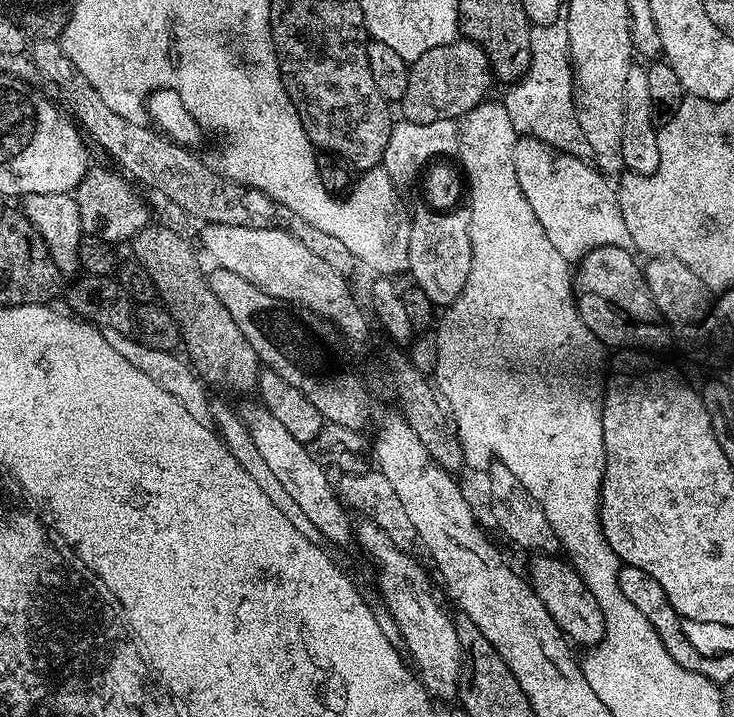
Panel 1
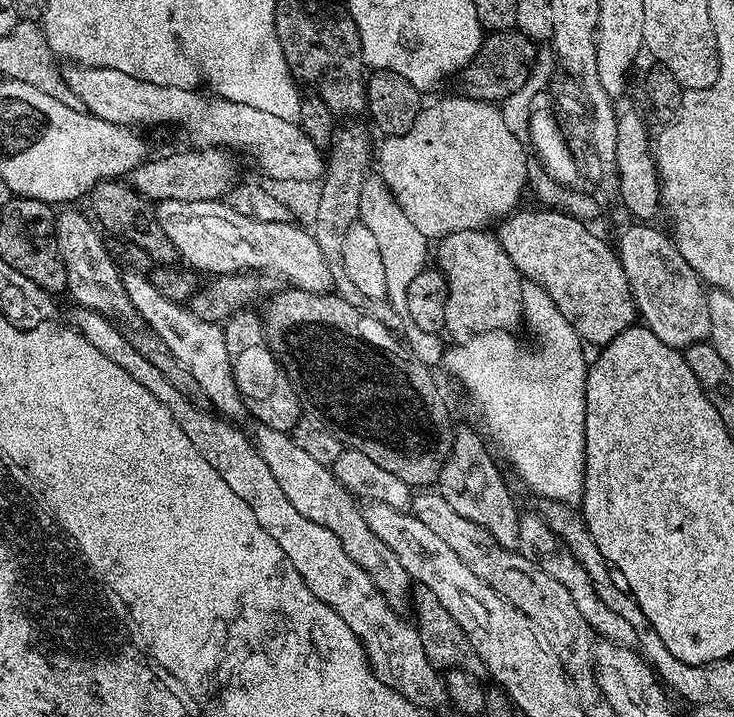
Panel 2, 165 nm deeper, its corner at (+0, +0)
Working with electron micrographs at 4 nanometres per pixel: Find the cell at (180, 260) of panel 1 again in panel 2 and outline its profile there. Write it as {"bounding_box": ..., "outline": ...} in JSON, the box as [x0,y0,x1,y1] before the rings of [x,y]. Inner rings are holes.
{"bounding_box":[91,178,177,266],"outline":[[[120,178],[103,180],[92,187],[91,200],[93,212],[91,215],[95,223],[108,236],[119,236],[135,242],[141,250],[146,250],[146,254],[150,254],[153,265],[172,266],[177,263],[176,247],[174,242],[170,242],[170,238],[166,238],[166,230],[162,230],[162,222],[158,222],[156,204],[135,192],[131,184]]]}

